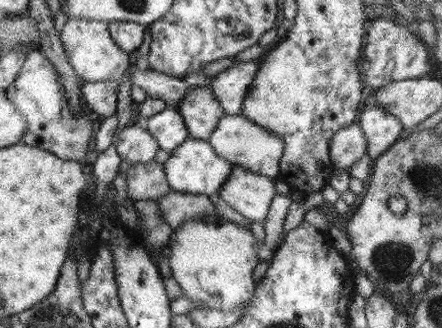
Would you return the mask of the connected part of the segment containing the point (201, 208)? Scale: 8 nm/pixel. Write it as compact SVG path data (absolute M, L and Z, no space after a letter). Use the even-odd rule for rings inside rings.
M171 190L156 201L158 201L158 208L162 213L162 219L170 224L174 230L190 218L219 217L216 205L208 195L181 193L180 191Z

